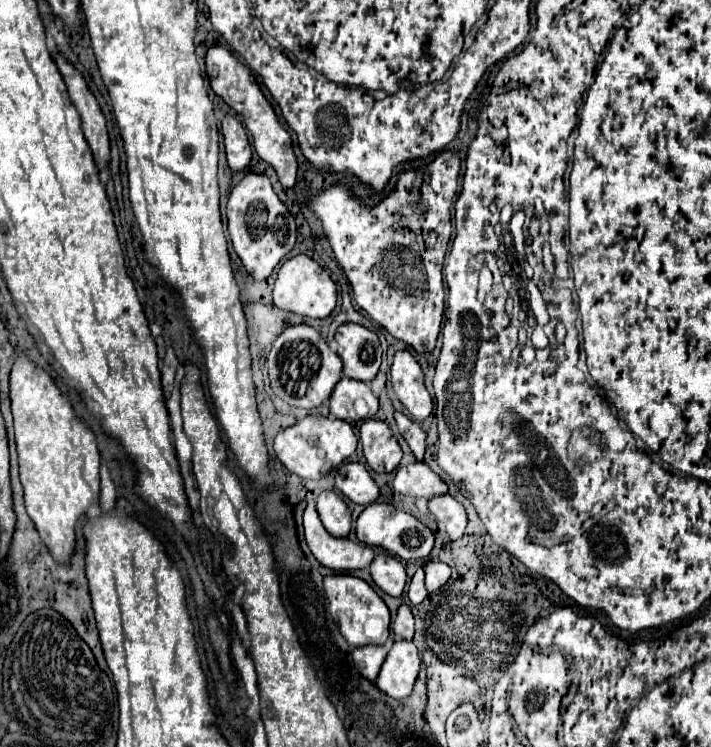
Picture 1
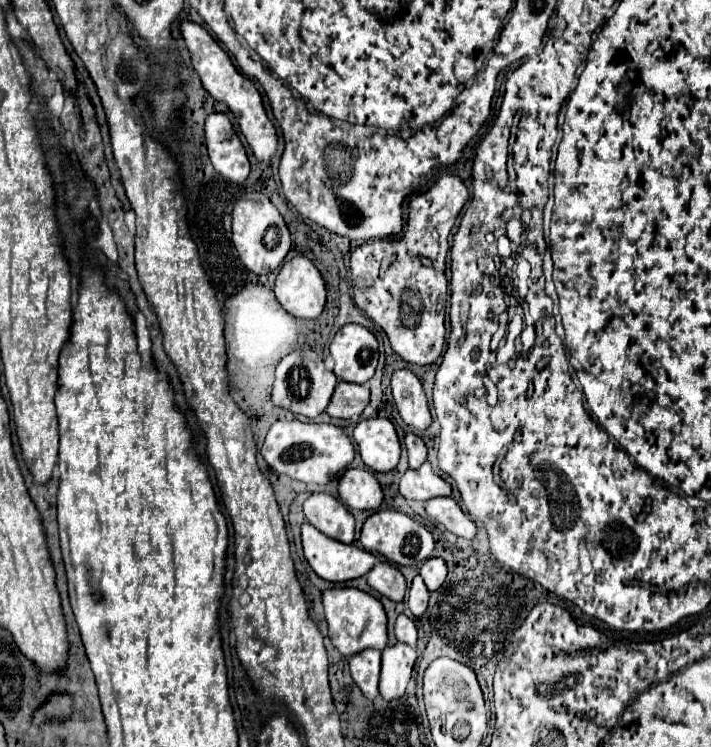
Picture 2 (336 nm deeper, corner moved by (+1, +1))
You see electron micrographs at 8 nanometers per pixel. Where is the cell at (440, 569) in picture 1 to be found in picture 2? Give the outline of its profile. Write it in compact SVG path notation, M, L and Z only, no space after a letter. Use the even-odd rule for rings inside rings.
M441 557L427 559L421 565L421 577L423 577L423 581L425 581L429 591L437 591L443 585L445 577L447 577L447 565L445 565L445 561Z

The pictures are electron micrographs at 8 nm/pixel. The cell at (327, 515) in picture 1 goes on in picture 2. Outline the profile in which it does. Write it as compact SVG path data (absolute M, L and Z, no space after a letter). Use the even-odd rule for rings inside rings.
M329 493L311 495L305 501L303 511L305 519L327 537L337 539L341 543L353 543L355 519L349 513L349 509L333 495Z

